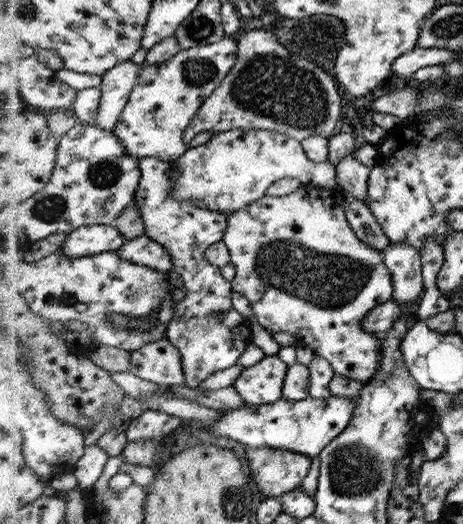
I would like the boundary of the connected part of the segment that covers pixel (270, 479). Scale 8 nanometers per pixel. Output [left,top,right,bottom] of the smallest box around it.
[236,443,311,497]

